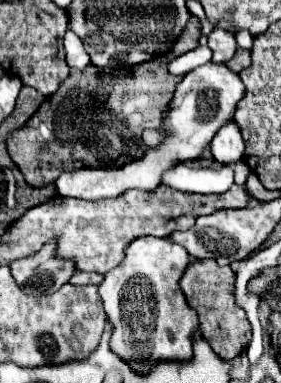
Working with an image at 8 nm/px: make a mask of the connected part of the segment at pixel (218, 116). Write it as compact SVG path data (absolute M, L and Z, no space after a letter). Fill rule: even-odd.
M210 61L188 71L178 83L178 89L170 101L170 109L166 111L162 129L170 129L170 137L166 137L162 145L148 147L142 159L128 161L122 167L80 167L74 171L64 171L54 183L58 195L76 199L106 199L118 197L128 189L154 191L162 183L162 175L168 169L200 159L204 147L212 141L216 131L234 117L236 103L242 99L244 91L246 89L240 77L222 63Z

